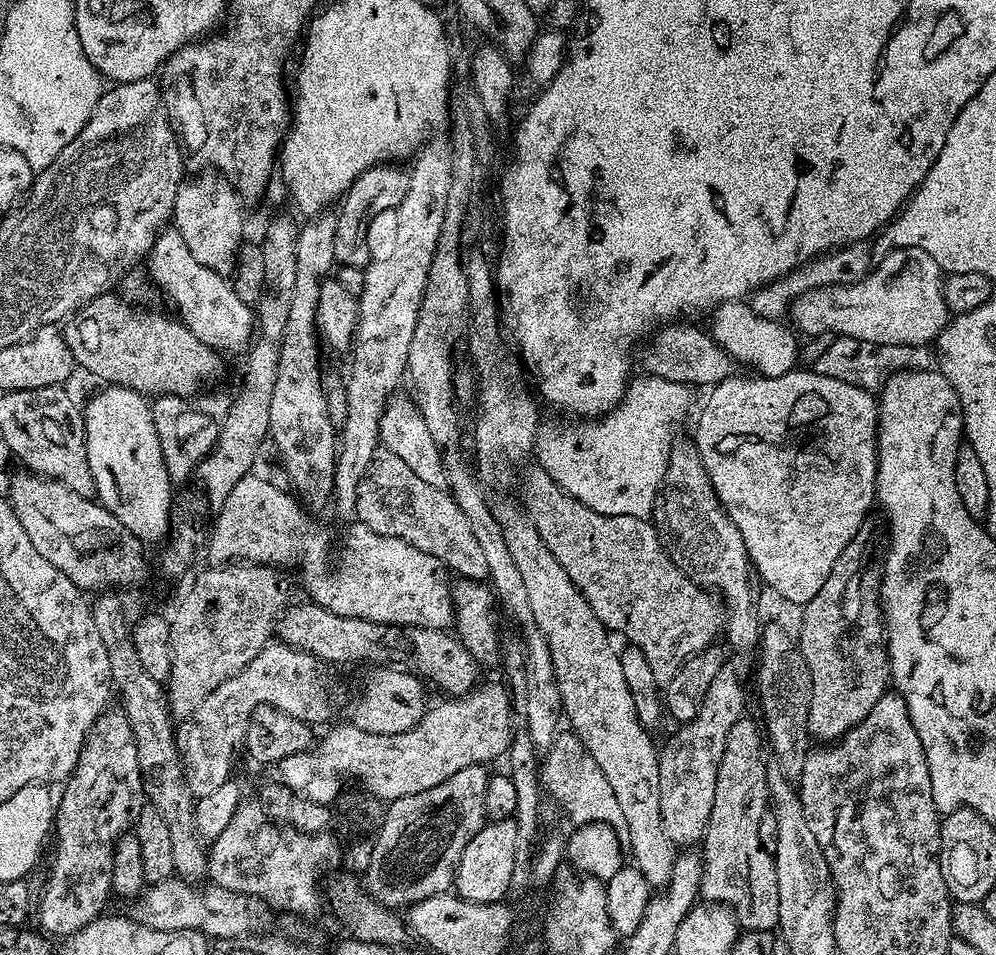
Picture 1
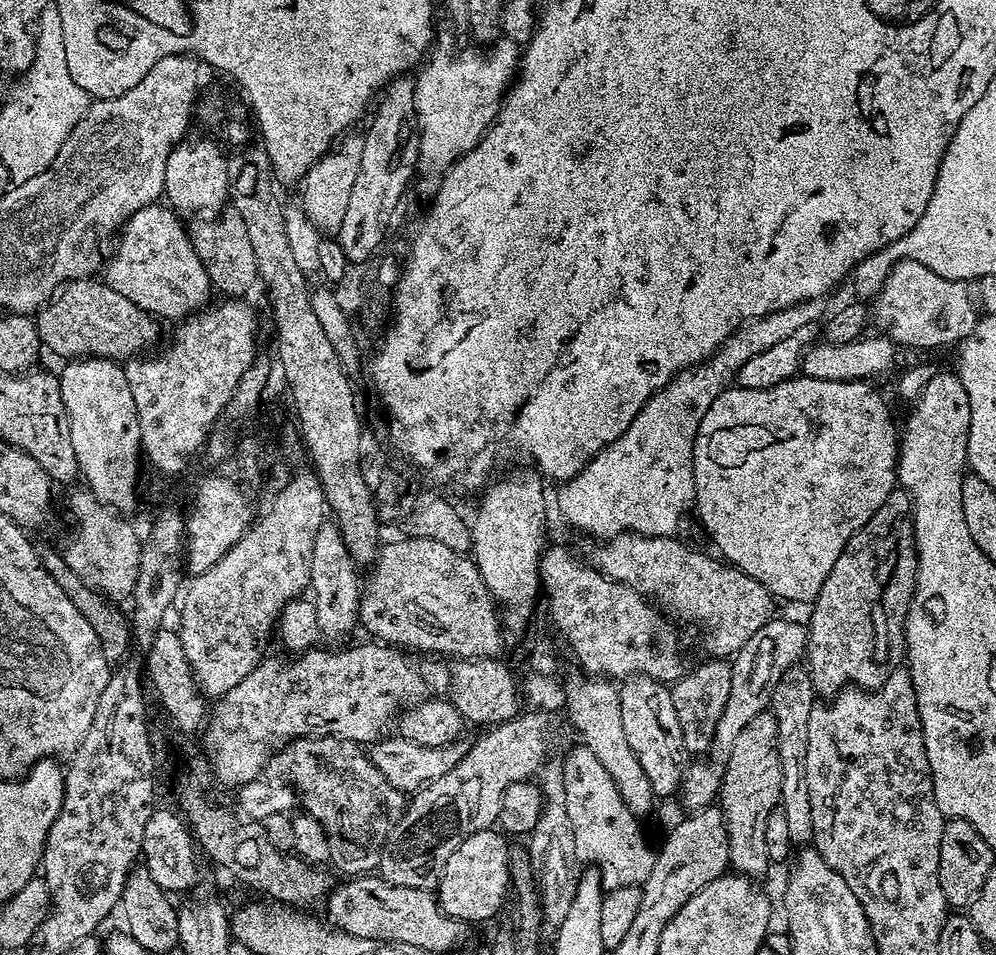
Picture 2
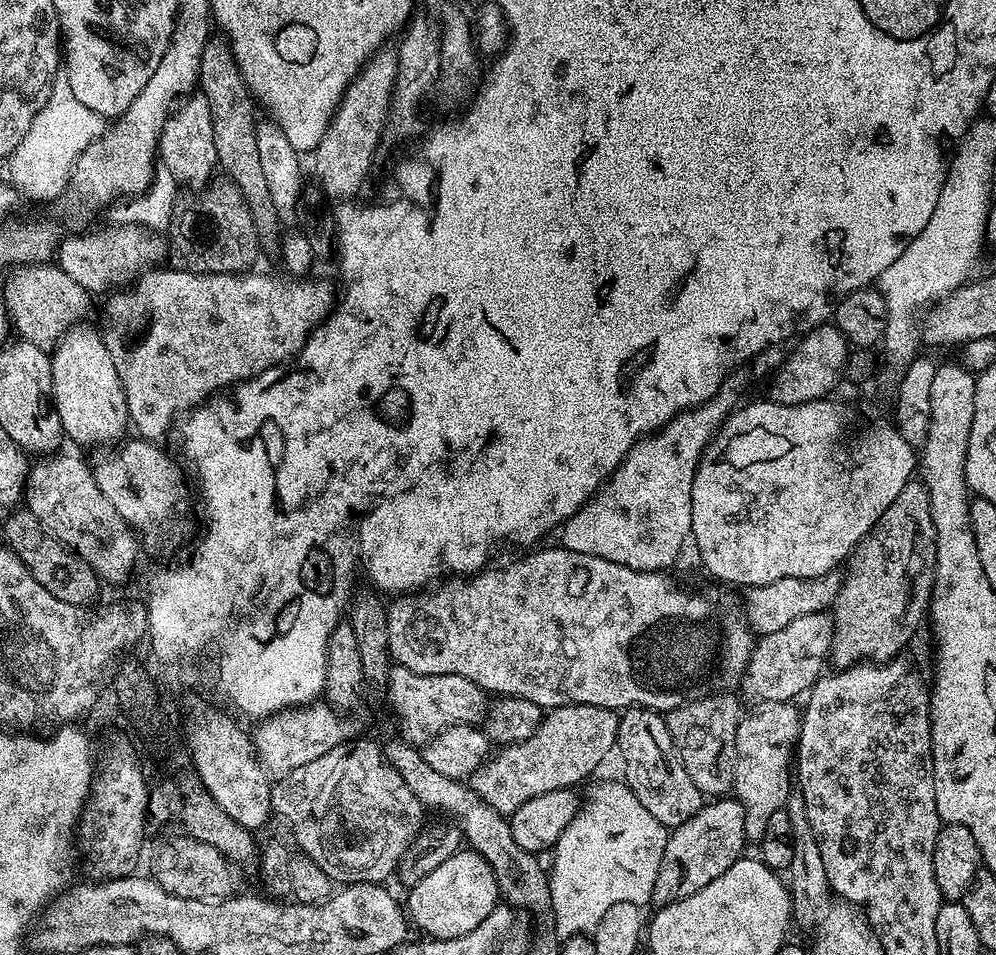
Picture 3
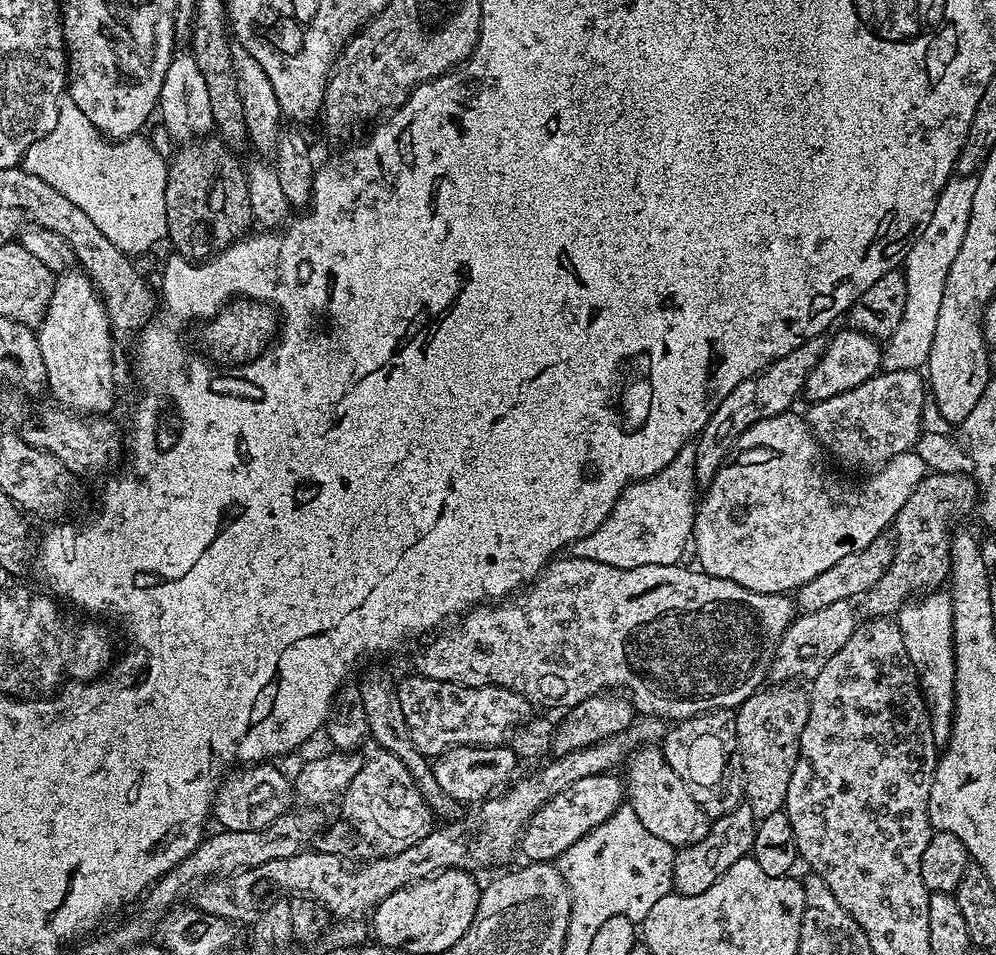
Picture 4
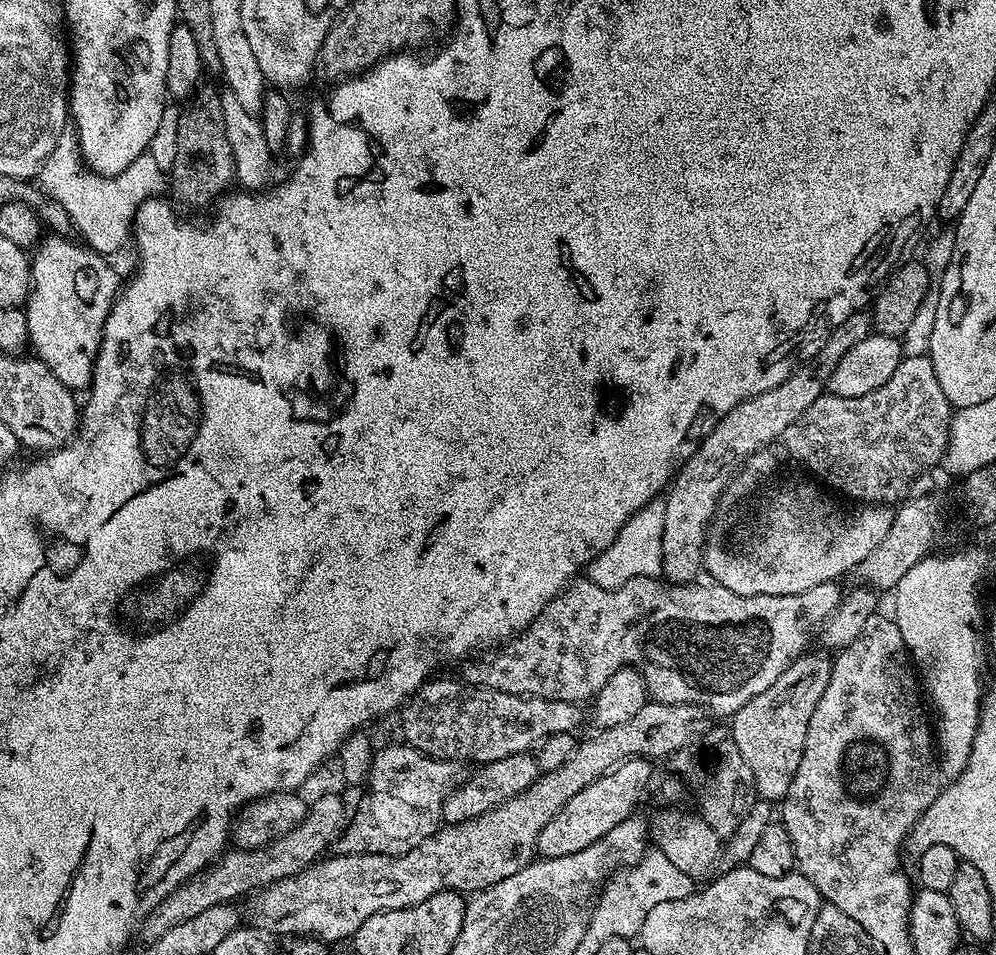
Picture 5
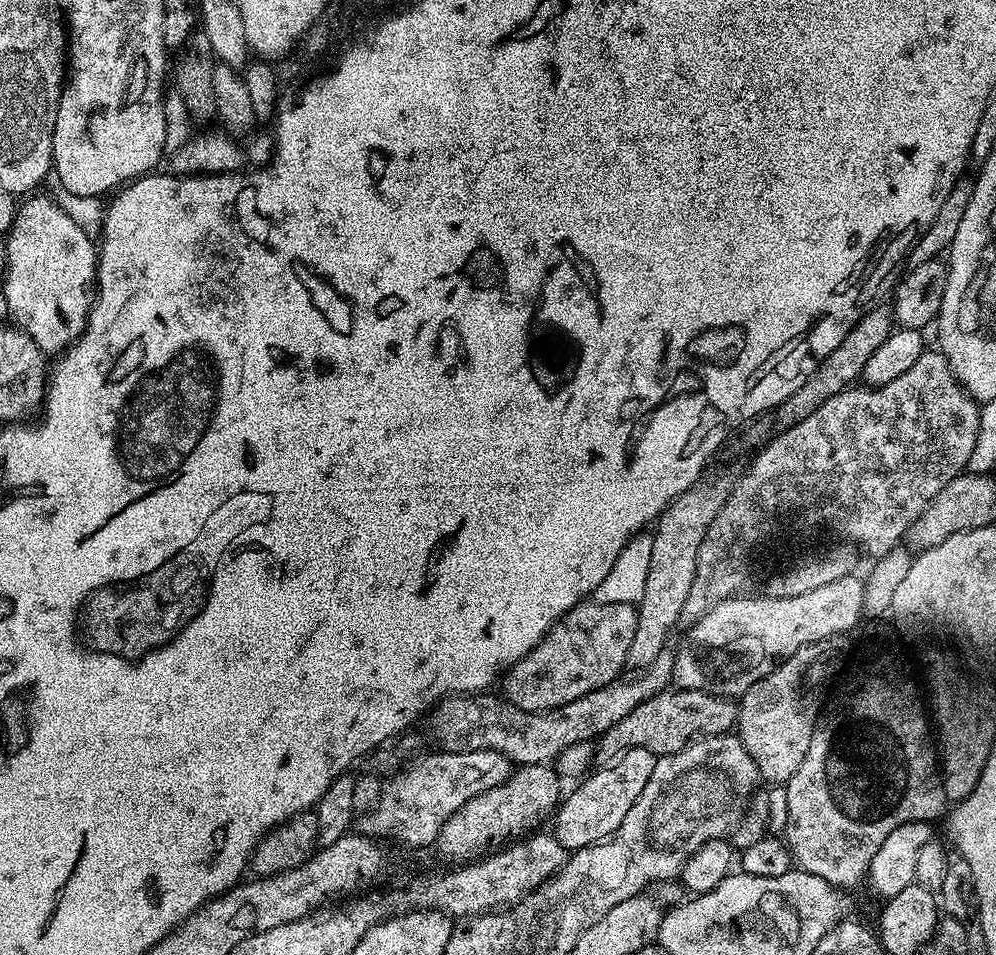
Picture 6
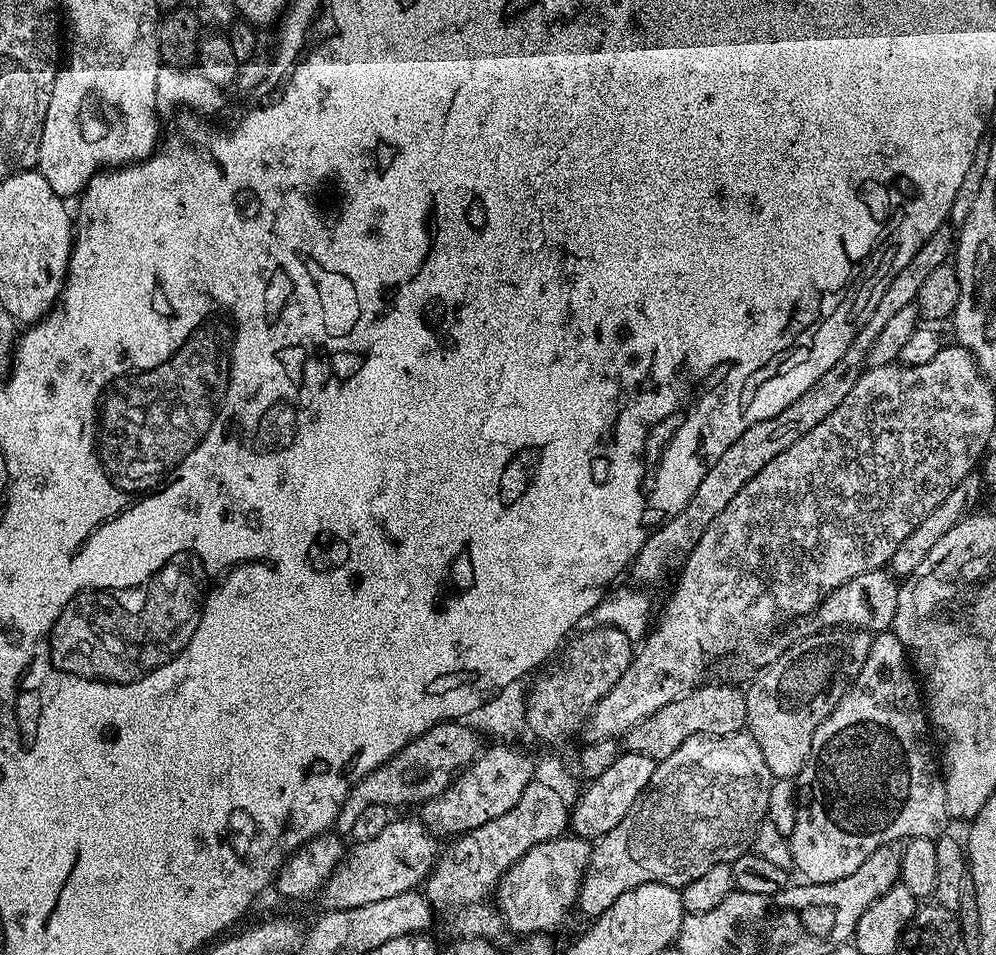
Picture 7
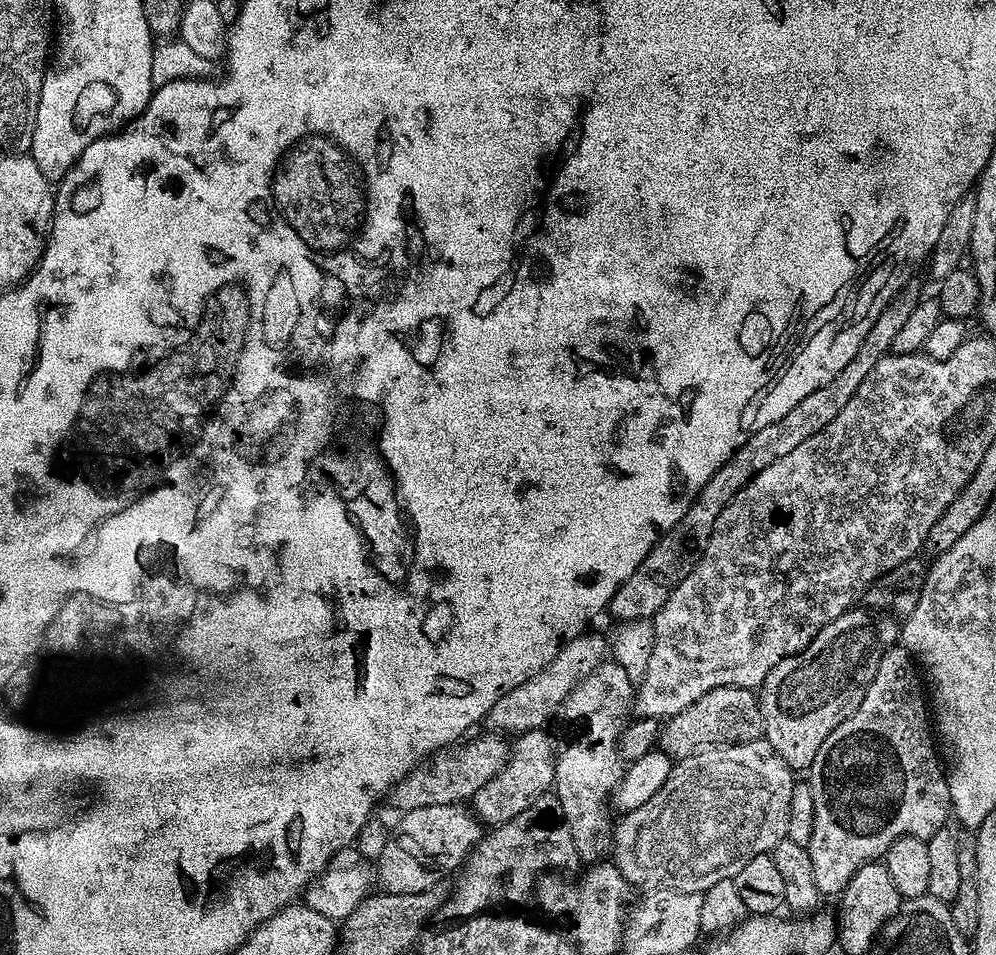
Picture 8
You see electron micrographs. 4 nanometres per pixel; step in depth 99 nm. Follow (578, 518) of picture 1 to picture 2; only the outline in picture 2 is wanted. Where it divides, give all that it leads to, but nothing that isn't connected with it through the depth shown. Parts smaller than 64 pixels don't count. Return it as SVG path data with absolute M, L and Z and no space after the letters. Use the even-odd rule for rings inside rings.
M623 532L595 546L597 548L593 550L590 560L604 575L634 589L645 600L677 621L697 620L704 627L704 644L708 647L709 657L731 657L739 648L746 646L746 642L750 642L750 638L754 638L754 634L758 634L758 630L762 630L768 620L773 619L774 597L767 586L715 555L707 556L704 552L687 548L676 536L640 536L637 532Z

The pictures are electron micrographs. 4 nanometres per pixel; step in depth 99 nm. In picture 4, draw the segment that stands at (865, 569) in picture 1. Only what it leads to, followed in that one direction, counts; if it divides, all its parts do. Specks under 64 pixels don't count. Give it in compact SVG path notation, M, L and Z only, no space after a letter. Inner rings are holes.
M929 471L922 478L922 482L918 482L918 486L914 490L914 494L910 494L910 498L906 498L906 506L902 506L902 510L898 510L894 521L894 551L892 553L892 561L886 570L886 574L882 574L882 578L878 578L876 585L872 587L866 594L868 600L868 608L873 617L888 618L893 614L899 613L905 604L909 603L921 590L936 590L941 587L940 584L949 579L952 574L952 537L953 529L948 529L948 520L952 520L955 516L960 516L963 512L968 512L977 507L980 498L980 489L976 483L976 479L967 476L965 472L933 472Z

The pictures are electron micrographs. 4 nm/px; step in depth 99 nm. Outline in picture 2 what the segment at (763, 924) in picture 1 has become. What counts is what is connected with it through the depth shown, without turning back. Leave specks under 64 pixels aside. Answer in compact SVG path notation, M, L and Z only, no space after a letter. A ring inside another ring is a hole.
M771 711L759 712L742 734L734 738L734 750L724 763L724 783L720 785L718 807L726 822L728 835L728 863L733 873L760 878L770 861L766 854L766 818L780 803L782 790L782 762L778 762L778 722Z

